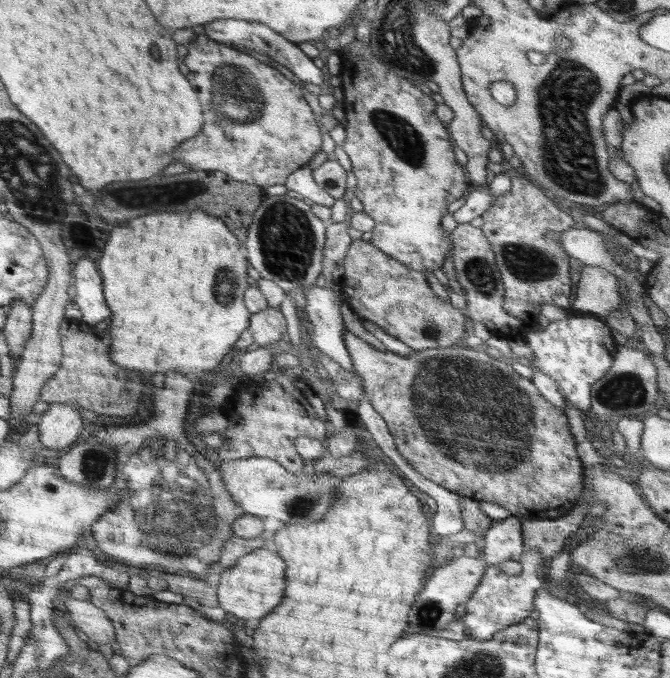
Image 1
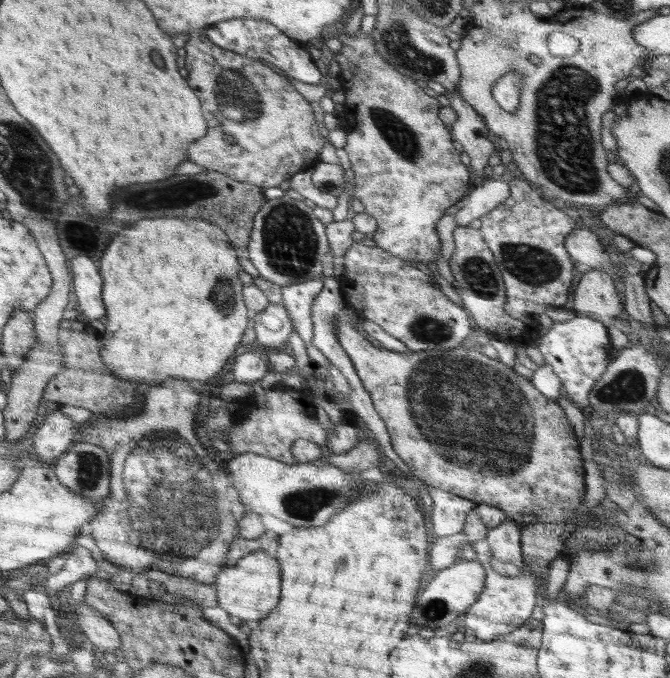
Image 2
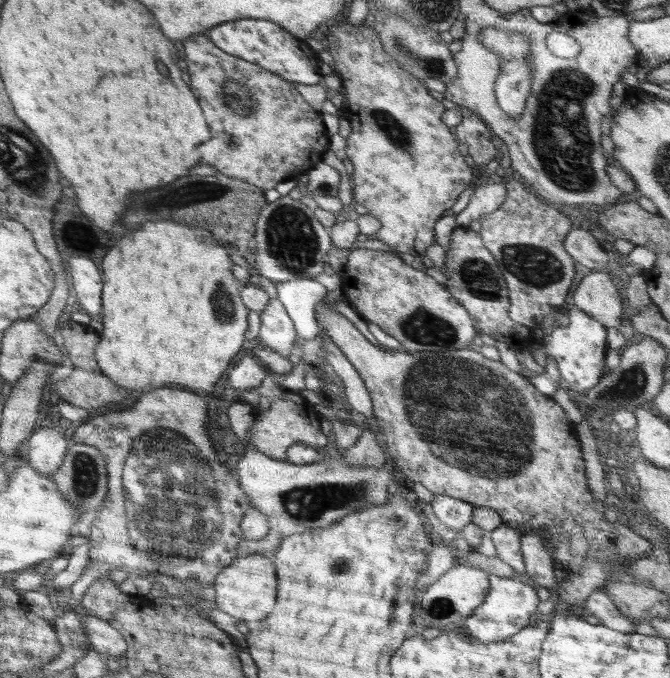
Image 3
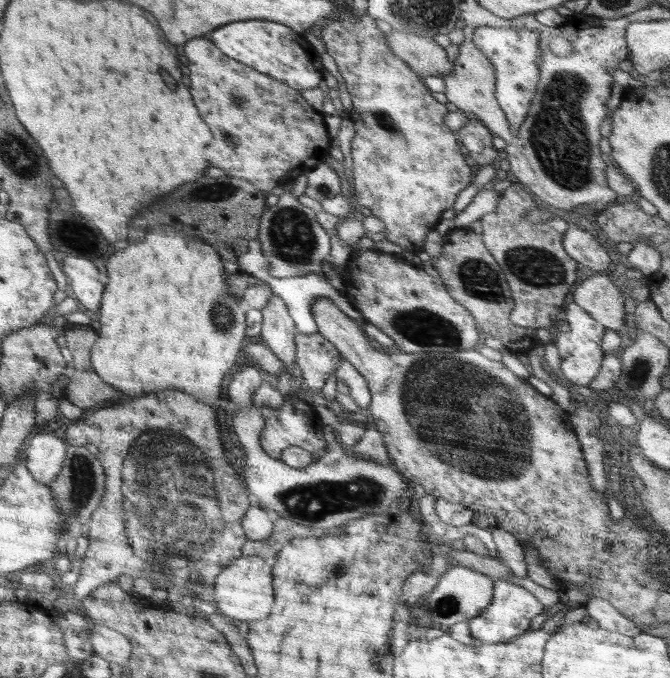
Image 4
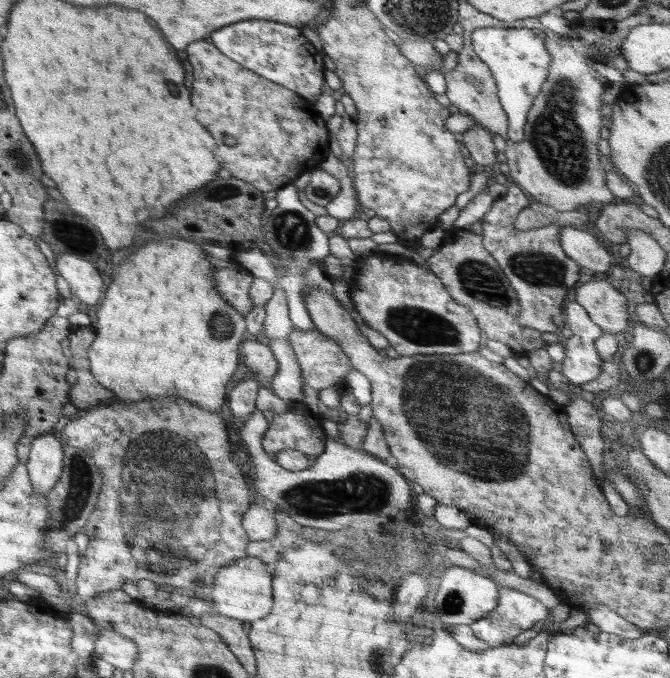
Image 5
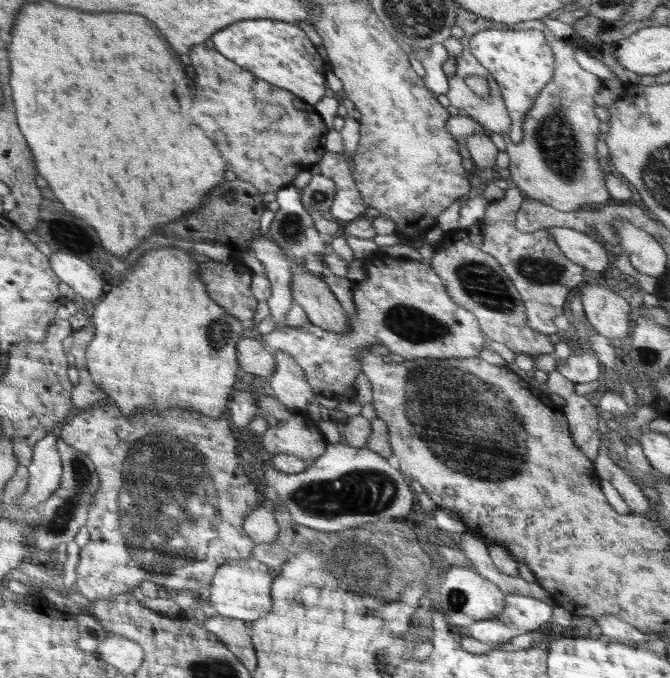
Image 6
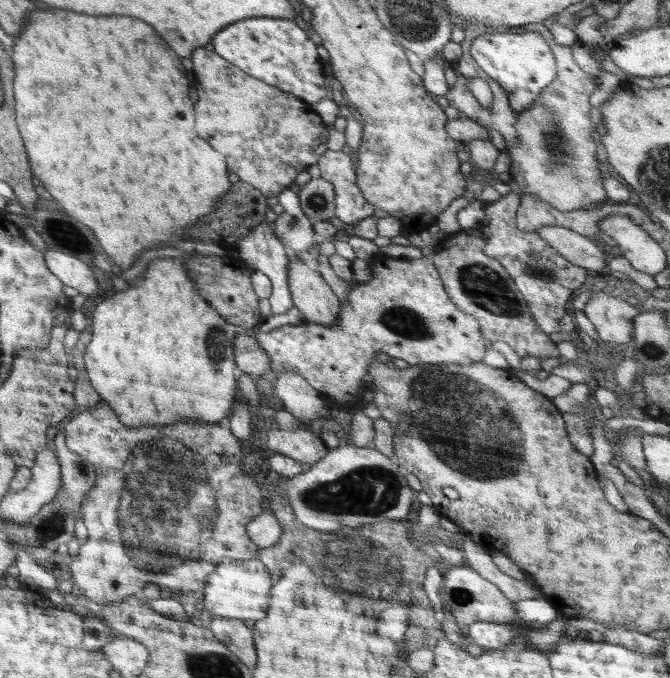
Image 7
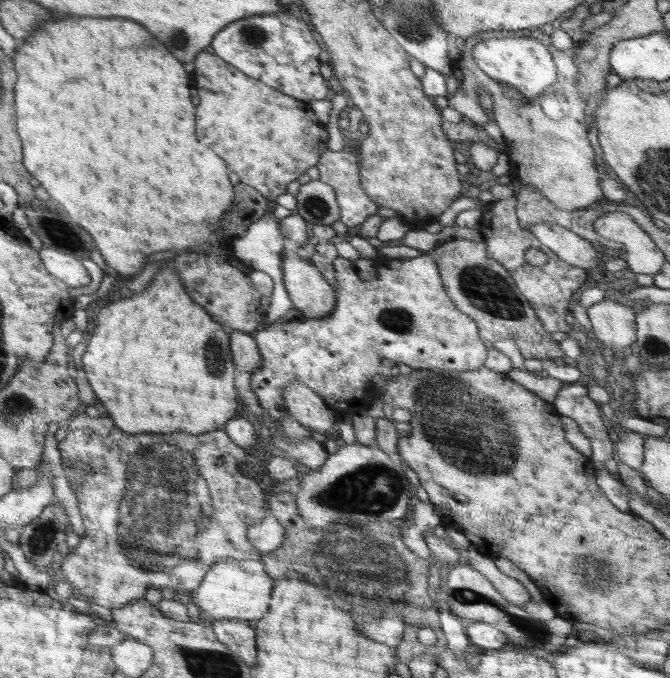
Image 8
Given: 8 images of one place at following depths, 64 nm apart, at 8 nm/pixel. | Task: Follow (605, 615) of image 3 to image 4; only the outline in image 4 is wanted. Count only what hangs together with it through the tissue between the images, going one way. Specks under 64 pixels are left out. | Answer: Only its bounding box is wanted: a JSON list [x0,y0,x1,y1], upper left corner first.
[584,597,641,637]

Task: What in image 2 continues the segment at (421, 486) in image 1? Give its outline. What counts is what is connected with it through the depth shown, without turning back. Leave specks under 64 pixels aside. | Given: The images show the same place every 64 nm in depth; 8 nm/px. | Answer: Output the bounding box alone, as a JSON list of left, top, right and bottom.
[311,290,476,538]

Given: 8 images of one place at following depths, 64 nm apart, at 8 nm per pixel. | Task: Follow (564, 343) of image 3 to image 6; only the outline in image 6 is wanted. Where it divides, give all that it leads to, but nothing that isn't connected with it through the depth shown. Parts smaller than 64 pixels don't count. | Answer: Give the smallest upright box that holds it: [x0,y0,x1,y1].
[556,297,602,383]

